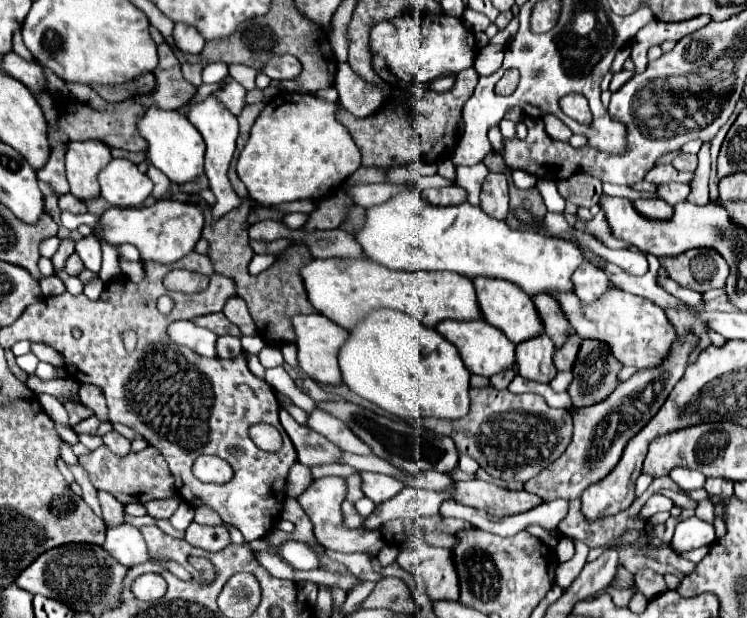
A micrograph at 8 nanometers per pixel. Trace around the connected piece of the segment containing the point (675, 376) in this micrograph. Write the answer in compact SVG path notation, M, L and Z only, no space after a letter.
M688 335L686 339L678 339L674 343L674 349L670 351L670 361L662 365L662 369L646 369L646 373L634 373L628 381L620 383L618 389L614 389L604 401L574 409L574 435L572 443L564 451L564 455L550 465L550 469L544 469L538 477L530 479L526 483L526 489L530 493L540 495L542 499L580 499L582 491L604 479L620 461L624 447L628 441L658 413L674 385L684 375L684 369L688 365L688 355L696 343L696 337Z

